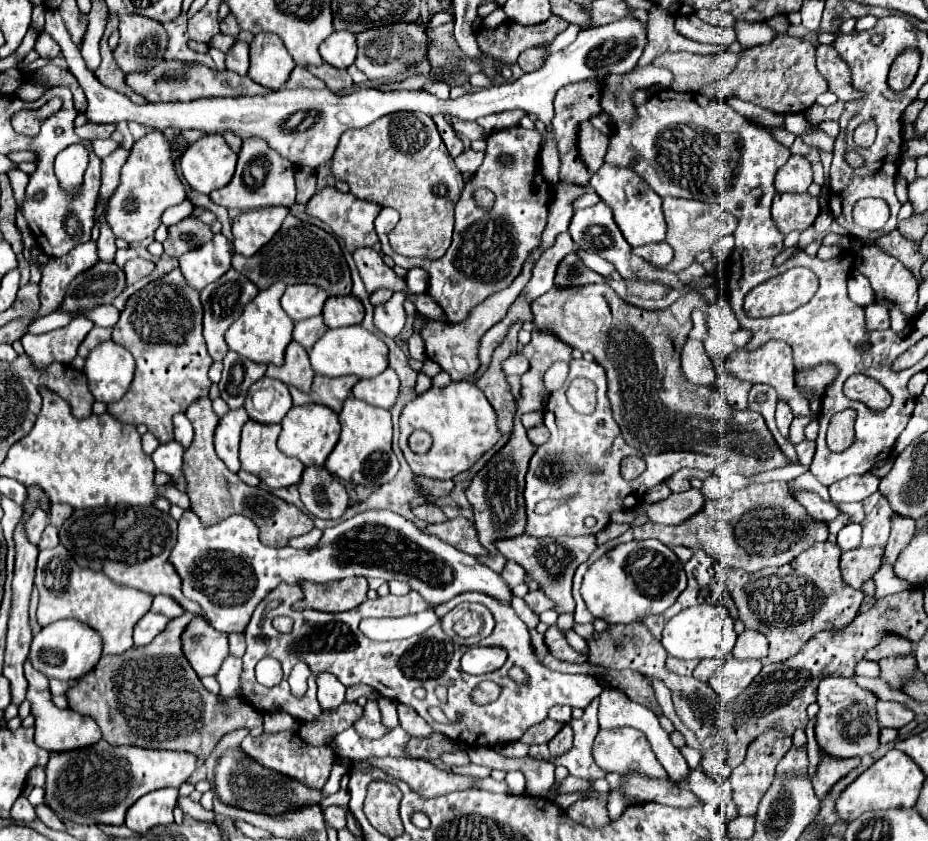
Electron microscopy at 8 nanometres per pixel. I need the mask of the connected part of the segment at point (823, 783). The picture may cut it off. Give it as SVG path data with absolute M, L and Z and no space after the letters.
M821 752L821 762L819 762L819 768L817 768L817 774L811 778L813 782L813 788L815 788L815 794L819 800L823 800L829 790L841 780L845 778L853 768L859 766L859 758L849 758L849 760L837 760L837 758L829 758L827 760L827 754Z

